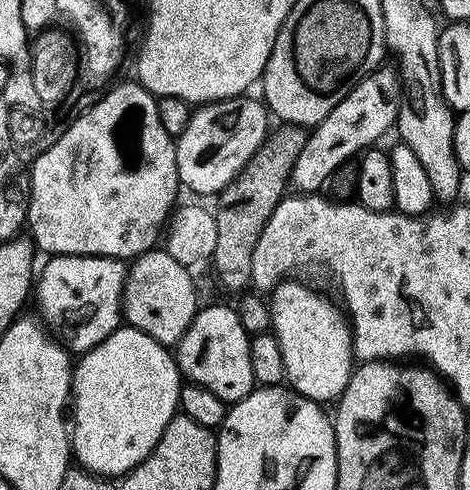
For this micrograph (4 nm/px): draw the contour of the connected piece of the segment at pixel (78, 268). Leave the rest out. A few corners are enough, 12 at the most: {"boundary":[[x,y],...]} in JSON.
{"boundary":[[51,255],[33,287],[71,353],[121,326],[128,264]]}

